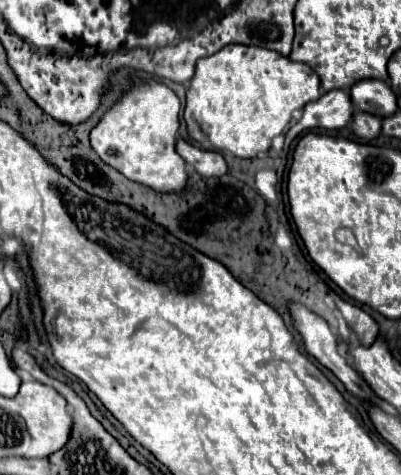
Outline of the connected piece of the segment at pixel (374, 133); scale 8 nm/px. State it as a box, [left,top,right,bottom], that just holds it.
[352,113,382,139]

